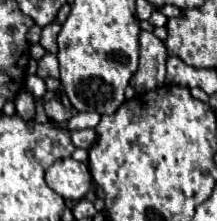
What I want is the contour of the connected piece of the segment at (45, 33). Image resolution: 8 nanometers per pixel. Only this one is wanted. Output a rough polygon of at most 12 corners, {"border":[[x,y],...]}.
{"border":[[52,21],[42,29],[40,45],[56,53],[60,23]]}

